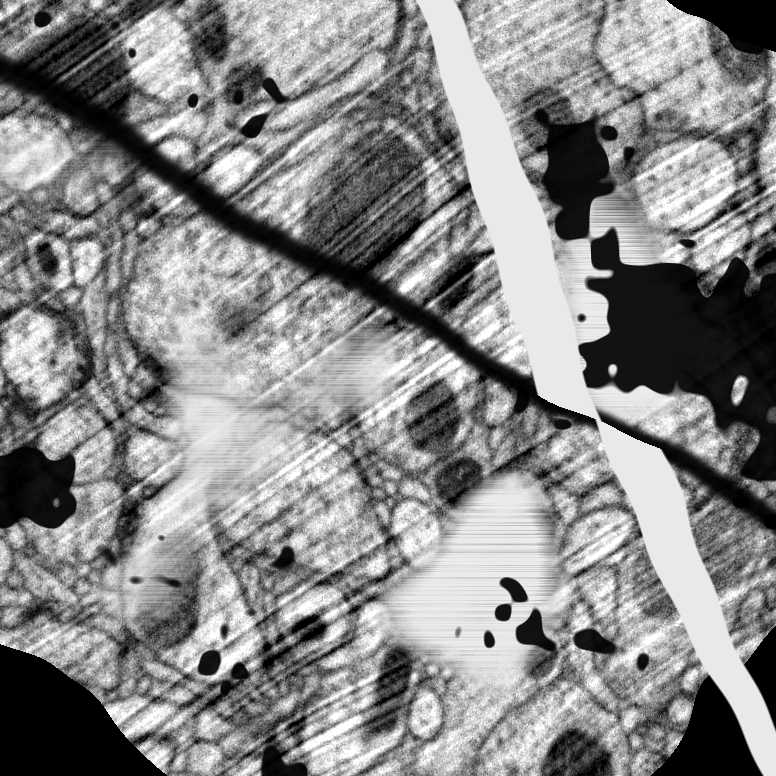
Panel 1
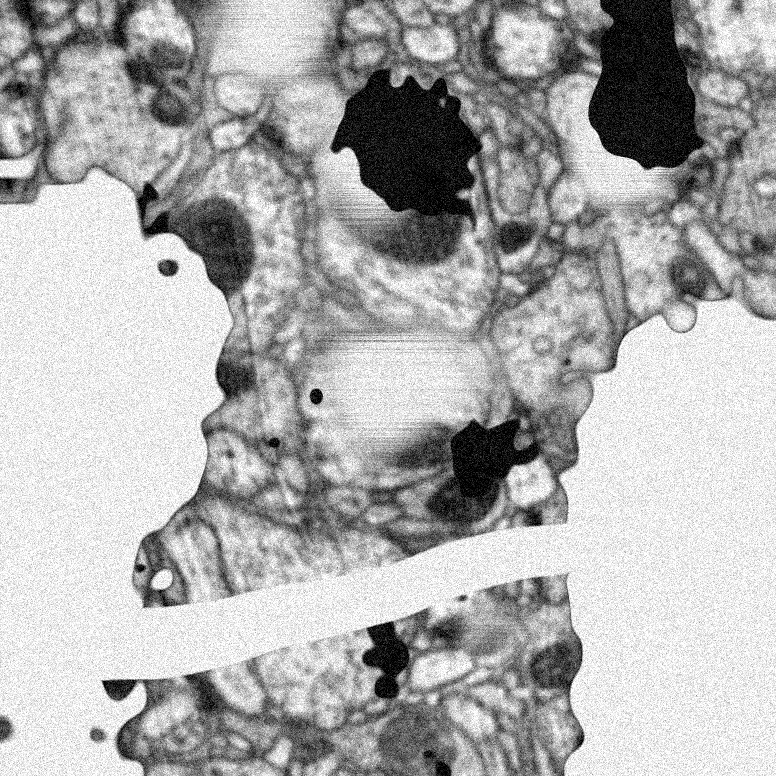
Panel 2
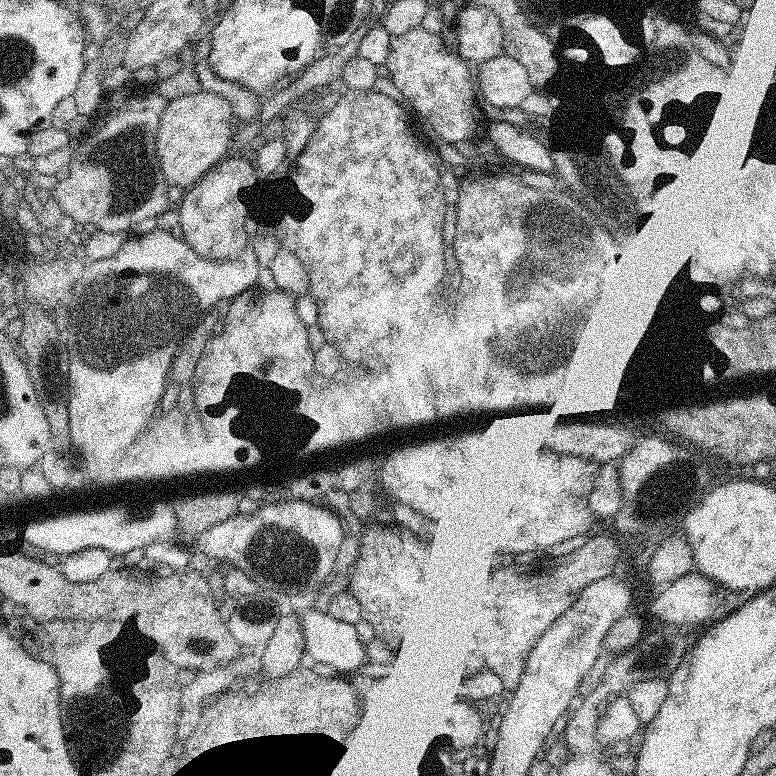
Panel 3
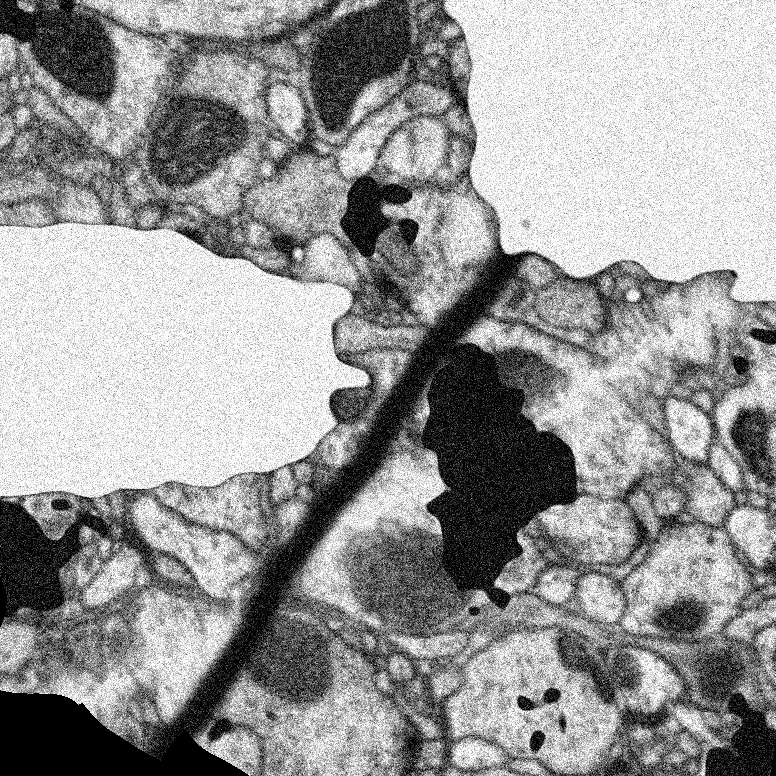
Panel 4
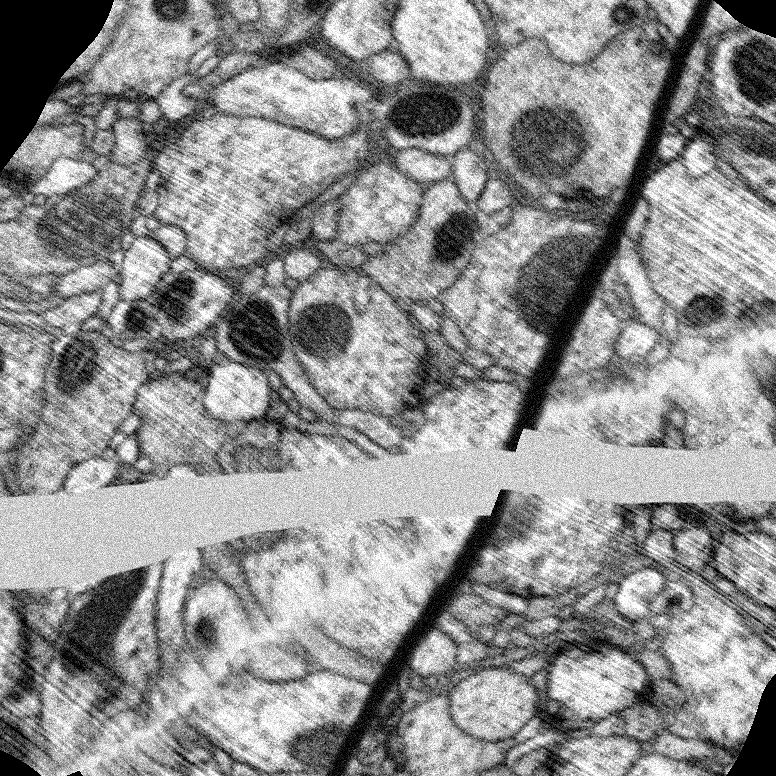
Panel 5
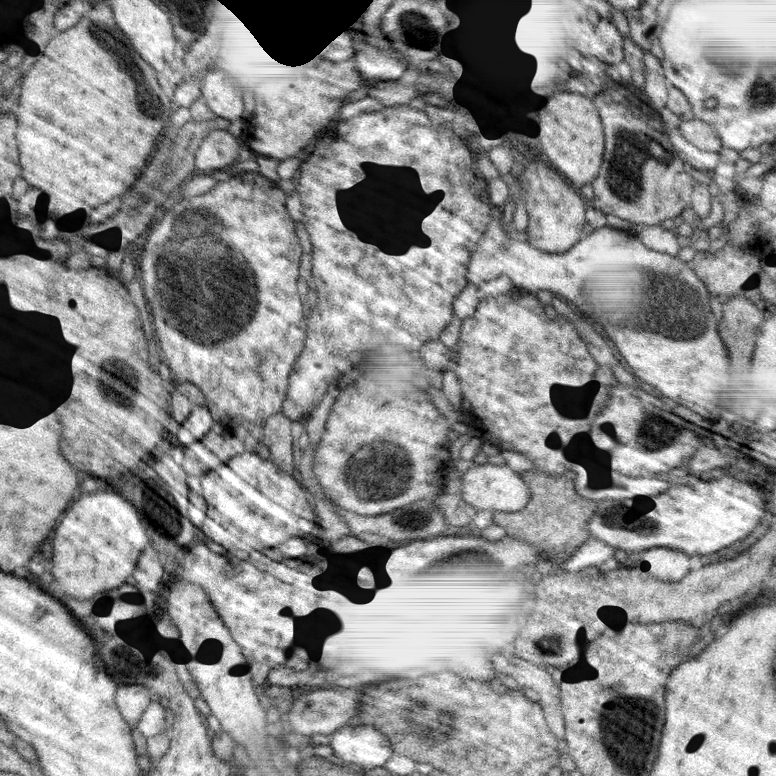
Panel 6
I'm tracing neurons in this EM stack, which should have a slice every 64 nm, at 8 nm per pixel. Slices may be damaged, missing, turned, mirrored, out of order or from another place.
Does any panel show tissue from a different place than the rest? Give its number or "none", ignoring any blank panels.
none

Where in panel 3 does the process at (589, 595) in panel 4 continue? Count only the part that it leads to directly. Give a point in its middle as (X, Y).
(501, 83)

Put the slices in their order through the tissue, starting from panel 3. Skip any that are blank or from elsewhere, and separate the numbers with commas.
3, 6, 1, 5, 2, 4

